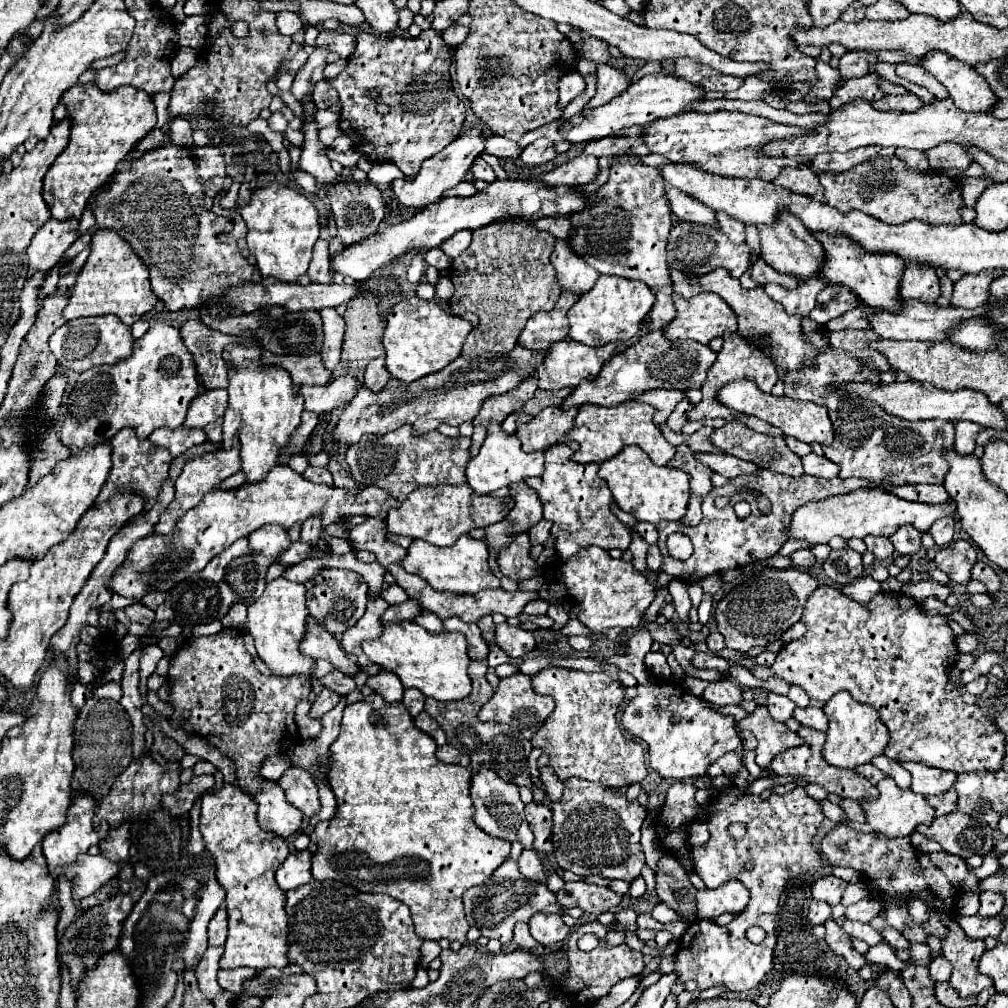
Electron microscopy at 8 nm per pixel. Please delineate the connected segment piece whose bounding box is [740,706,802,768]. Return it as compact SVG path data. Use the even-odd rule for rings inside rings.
M756 706L752 714L748 714L744 720L740 720L740 728L748 728L754 732L758 746L756 746L756 764L760 768L766 768L772 758L786 750L802 744L800 736L786 728L786 724L772 720L766 706Z

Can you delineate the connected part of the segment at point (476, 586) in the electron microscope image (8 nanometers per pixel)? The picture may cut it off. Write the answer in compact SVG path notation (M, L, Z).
M460 536L452 546L440 548L422 540L412 540L406 548L406 558L400 566L410 572L422 576L430 582L432 588L440 592L458 592L458 594L476 594L488 588L500 588L500 580L488 568L488 546L482 540L474 540L470 536Z

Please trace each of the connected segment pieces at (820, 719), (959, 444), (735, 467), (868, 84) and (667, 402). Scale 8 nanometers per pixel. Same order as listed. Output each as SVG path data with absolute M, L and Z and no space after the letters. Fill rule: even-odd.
M806 706L806 708L796 708L794 710L794 720L798 720L802 726L810 726L814 730L820 730L820 732L826 732L828 728L828 720L826 720L826 714L820 706Z
M956 422L956 452L960 456L970 456L976 448L976 432L982 430L980 424L974 424L974 422Z
M694 452L694 458L700 464L706 464L706 468L710 468L712 472L722 474L724 478L736 478L740 474L748 474L748 472L758 472L754 468L754 464L746 464L742 460L738 460L736 456L728 456L728 454L710 454L710 452Z
M876 72L866 74L862 78L852 78L846 80L846 84L842 88L838 88L834 92L834 96L828 100L830 110L842 110L846 104L854 102L854 100L866 100L866 102L876 102L880 96L884 96L878 90L878 80L880 76Z
M656 388L656 390L648 390L648 392L642 392L636 400L638 402L646 402L650 406L656 408L656 414L654 414L654 424L664 424L666 418L670 416L670 412L676 408L676 404L682 400L684 392L680 390L662 390L662 388Z

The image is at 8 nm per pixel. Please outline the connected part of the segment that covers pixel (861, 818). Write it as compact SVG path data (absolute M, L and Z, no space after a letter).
M844 800L842 802L842 810L846 812L846 816L848 816L850 822L866 822L866 812L862 810L860 802L856 802L856 800Z

